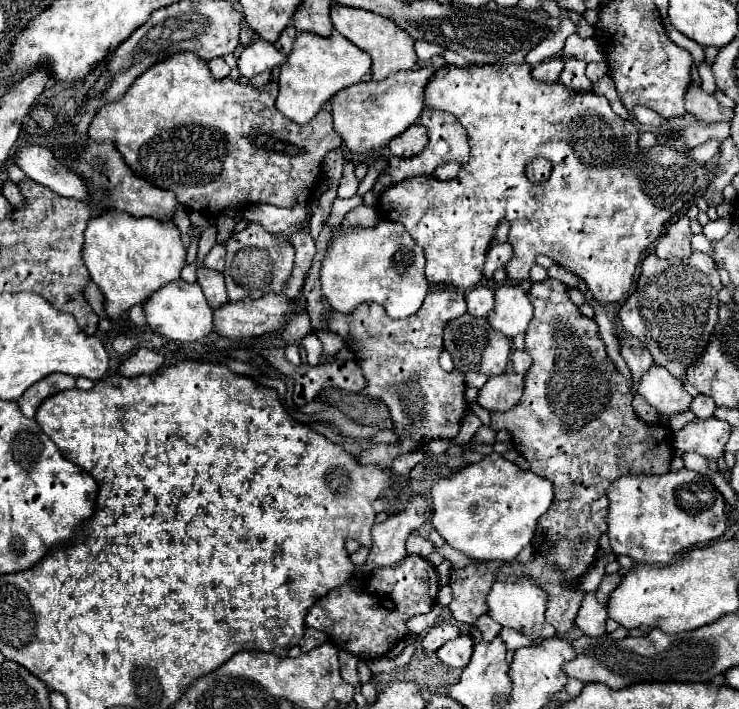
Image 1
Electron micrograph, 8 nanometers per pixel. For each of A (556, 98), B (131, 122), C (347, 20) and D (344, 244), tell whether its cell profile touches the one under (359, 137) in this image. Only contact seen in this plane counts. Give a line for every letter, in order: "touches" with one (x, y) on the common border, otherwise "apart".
A: touches (424, 89)
B: touches (334, 129)
C: touches (393, 72)
D: apart

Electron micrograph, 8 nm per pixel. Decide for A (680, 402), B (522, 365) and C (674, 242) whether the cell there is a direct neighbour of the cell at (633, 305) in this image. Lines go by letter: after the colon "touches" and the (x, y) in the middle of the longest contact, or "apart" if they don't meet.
A: touches (668, 370)
B: apart
C: touches (672, 258)

